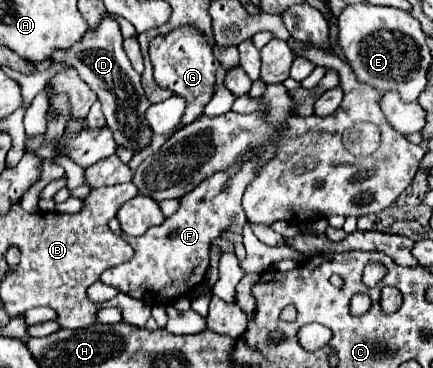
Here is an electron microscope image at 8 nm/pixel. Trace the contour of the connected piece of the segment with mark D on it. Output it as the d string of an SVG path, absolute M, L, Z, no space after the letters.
M102 20L96 28L90 28L74 46L66 50L56 48L52 52L52 62L68 64L82 76L82 80L86 80L90 88L94 88L98 100L102 102L102 112L106 116L108 128L114 134L116 144L126 146L130 150L140 150L150 144L152 136L144 120L144 112L150 106L150 102L142 92L140 74L130 66L130 60L122 48L122 40L124 38L120 34L118 24L114 20Z

